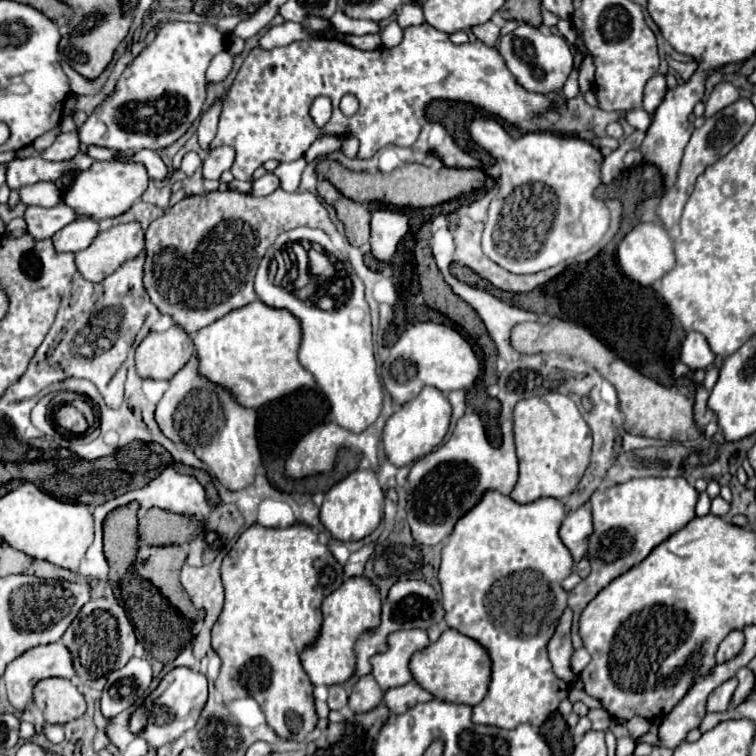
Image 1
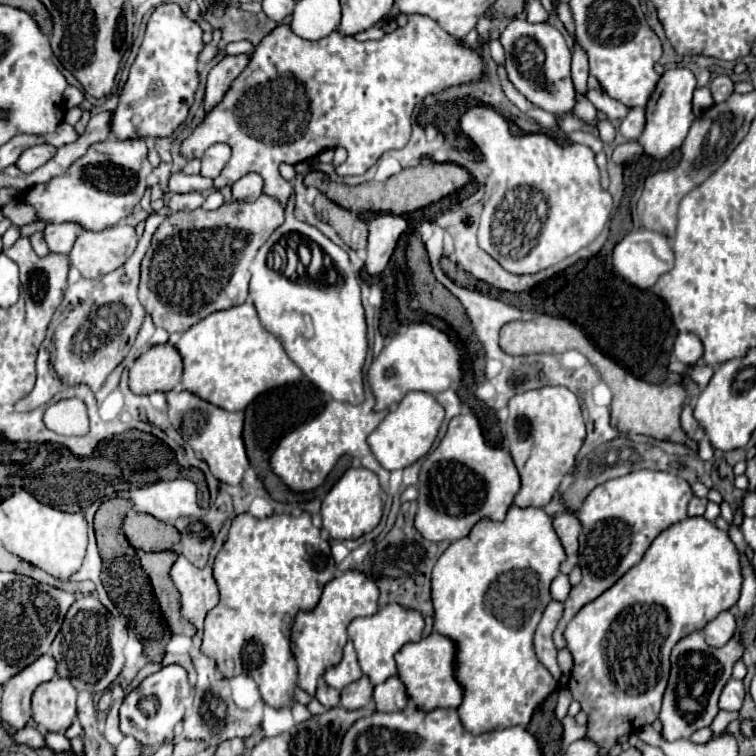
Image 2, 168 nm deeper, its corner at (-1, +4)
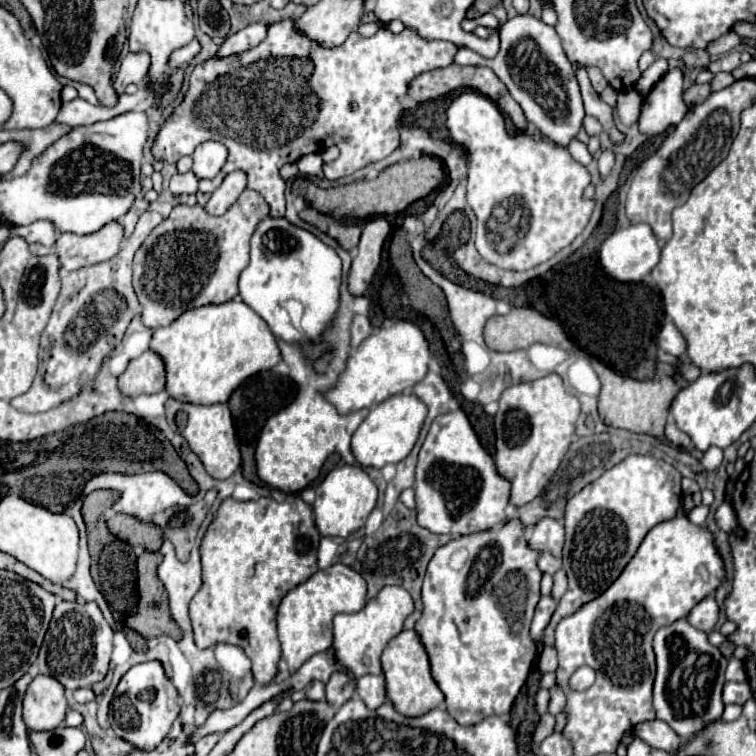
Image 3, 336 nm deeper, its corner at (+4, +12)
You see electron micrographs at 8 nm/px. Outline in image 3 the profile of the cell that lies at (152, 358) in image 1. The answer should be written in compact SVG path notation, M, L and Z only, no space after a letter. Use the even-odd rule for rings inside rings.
M151 350L131 360L127 370L119 376L119 390L129 398L137 398L141 394L157 394L163 388L165 388L165 364Z

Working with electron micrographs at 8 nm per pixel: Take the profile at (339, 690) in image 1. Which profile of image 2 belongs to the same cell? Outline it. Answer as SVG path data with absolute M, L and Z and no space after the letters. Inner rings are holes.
M324 682L318 684L318 690L316 690L316 698L326 706L326 708L336 708L340 704L340 692Z

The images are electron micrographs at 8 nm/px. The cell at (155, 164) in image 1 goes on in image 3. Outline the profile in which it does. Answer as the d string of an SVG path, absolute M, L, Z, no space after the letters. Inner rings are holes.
M187 172L187 174L175 174L171 178L171 184L169 184L169 190L175 194L175 196L187 196L187 194L197 194L197 176L193 172Z

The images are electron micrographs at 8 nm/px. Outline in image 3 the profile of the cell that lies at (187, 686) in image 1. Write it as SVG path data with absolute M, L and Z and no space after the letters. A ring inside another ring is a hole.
M159 662L135 664L127 670L115 688L111 702L111 728L125 742L137 750L153 750L169 734L175 718L179 716L179 694L173 682L165 676Z

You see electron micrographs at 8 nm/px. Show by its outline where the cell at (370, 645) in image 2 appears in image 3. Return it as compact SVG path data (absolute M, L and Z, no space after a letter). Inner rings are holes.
M399 586L381 588L375 600L371 598L363 610L355 614L337 614L333 618L333 650L341 666L347 666L355 678L365 674L381 674L381 652L391 638L403 630L405 618L413 612L411 594Z

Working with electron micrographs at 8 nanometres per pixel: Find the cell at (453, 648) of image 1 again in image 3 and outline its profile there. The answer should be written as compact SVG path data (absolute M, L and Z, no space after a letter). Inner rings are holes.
M403 630L387 644L387 648L381 654L381 666L383 666L383 674L385 674L387 700L399 714L415 718L415 716L423 716L429 710L443 704L445 696L431 676L427 652L415 630Z

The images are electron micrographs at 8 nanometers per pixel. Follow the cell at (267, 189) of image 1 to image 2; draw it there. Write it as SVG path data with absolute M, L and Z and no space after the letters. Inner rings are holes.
M248 174L242 176L236 184L232 184L232 196L234 200L256 200L264 190L264 178L260 174Z

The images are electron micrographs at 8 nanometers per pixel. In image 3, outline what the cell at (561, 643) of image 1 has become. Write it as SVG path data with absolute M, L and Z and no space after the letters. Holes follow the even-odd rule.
M543 596L541 600L539 600L539 604L537 604L537 608L535 608L535 618L533 618L533 624L531 624L531 638L535 640L535 642L539 642L541 640L541 636L543 636L543 630L545 630L545 626L549 624L549 620L551 620L551 614L555 612L555 600L551 598L551 596Z

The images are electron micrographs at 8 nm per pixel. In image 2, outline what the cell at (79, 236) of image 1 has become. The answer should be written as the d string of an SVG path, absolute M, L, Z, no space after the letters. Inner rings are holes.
M62 222L62 224L48 224L44 228L44 238L48 242L50 252L70 254L76 236L82 232L82 226L76 222Z

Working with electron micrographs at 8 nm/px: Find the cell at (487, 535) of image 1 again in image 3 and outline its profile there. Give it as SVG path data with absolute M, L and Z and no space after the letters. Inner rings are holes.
M511 520L489 532L459 536L451 540L451 544L439 548L427 566L421 589L423 614L415 622L415 632L429 656L431 674L445 696L447 712L455 714L453 718L463 726L477 724L493 714L507 716L537 654L537 646L529 636L529 626L535 604L539 602L541 572L537 568L539 556L527 548L523 532L523 524L519 524L519 520ZM511 574L519 574L519 582L497 586Z

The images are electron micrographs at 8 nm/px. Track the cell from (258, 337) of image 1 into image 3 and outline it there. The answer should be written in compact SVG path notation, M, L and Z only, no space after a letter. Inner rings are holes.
M241 298L185 310L169 326L153 330L149 348L163 358L167 394L189 404L227 402L243 380L273 368L281 356L265 320L243 304Z

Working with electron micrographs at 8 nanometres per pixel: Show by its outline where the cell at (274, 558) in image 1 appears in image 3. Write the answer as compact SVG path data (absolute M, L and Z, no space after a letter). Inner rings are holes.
M295 496L293 502L277 502L273 498L257 498L257 500L249 500L249 502L239 502L233 498L227 498L221 502L219 510L215 512L213 522L209 524L203 540L201 540L201 566L203 566L203 586L201 590L193 596L191 604L189 604L189 618L193 624L193 632L195 632L195 644L197 648L211 648L219 642L229 642L229 644L237 644L245 650L245 654L249 656L251 664L253 664L253 676L259 684L269 684L275 674L277 674L277 662L281 658L279 652L279 638L275 632L275 608L279 606L279 600L283 600L283 592L289 592L291 588L295 588L295 584L301 584L303 580L307 580L307 576L311 576L311 572L317 572L317 546L319 546L319 530L315 528L315 520L313 520L313 510L309 504L305 504L299 496Z

